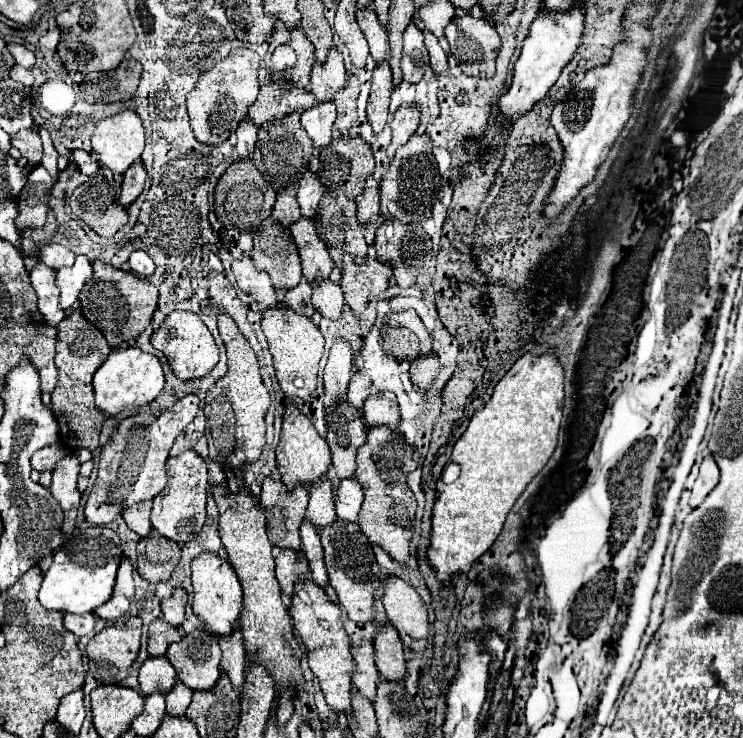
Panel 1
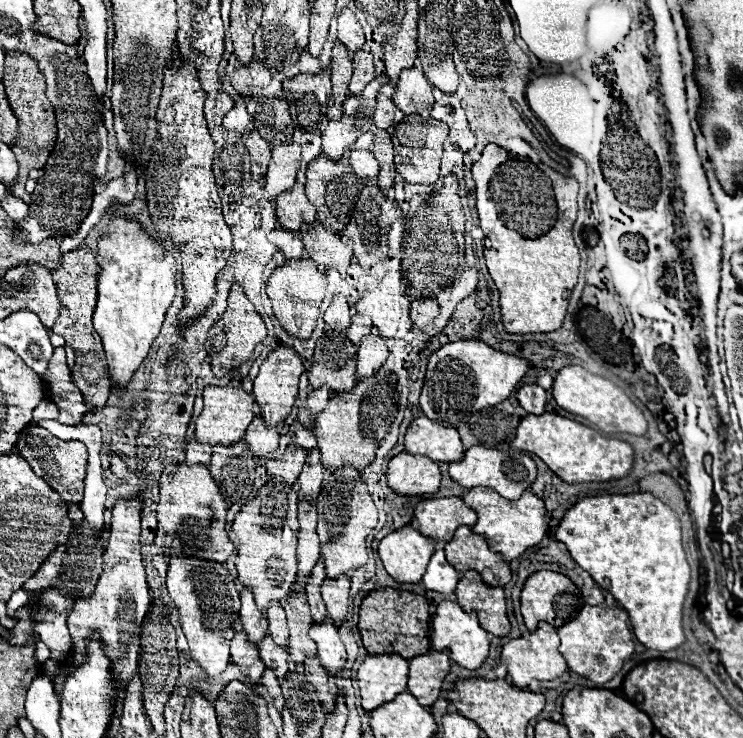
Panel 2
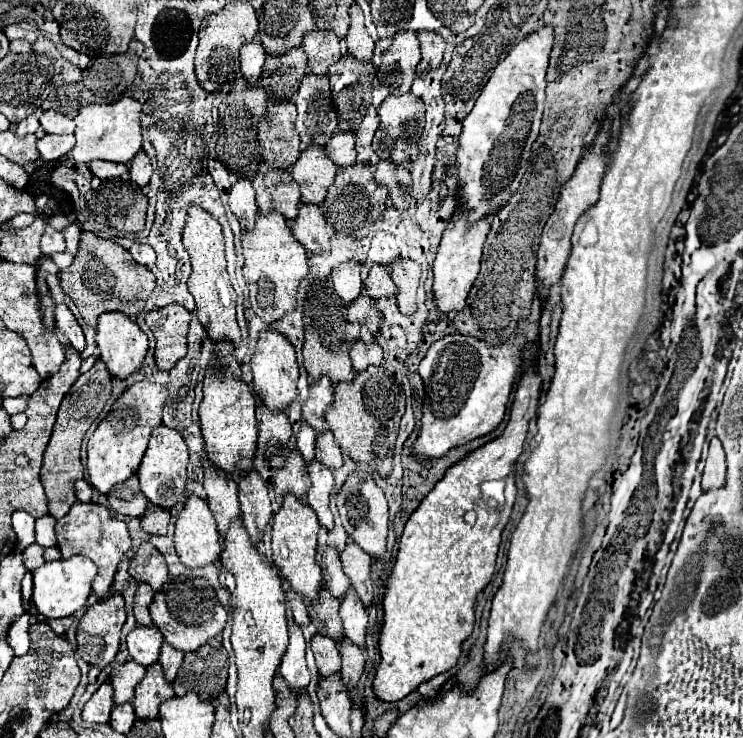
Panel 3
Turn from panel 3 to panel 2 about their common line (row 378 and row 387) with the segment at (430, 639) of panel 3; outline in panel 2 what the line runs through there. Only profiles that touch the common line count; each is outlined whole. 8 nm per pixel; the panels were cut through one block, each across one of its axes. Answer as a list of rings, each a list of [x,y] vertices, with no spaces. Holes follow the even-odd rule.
[[[524,384],[524,386],[516,392],[516,398],[518,398],[520,406],[522,406],[528,414],[542,414],[542,412],[544,412],[546,390],[540,388],[538,384]]]

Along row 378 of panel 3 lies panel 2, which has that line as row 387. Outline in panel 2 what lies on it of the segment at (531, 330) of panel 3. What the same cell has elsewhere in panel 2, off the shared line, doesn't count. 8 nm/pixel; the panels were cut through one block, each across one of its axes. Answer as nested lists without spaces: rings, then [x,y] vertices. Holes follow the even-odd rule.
[[[456,340],[444,344],[428,360],[428,370],[420,394],[420,408],[430,418],[448,428],[458,428],[462,420],[468,420],[472,412],[484,406],[496,406],[504,402],[516,384],[526,374],[528,364],[524,358],[502,354],[478,340]]]

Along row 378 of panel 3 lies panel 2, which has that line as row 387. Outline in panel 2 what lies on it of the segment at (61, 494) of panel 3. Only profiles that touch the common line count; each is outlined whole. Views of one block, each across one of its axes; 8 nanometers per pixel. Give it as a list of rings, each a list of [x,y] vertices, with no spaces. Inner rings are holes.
[[[82,246],[76,252],[66,252],[62,258],[62,266],[58,270],[54,270],[52,276],[54,276],[56,288],[58,288],[58,298],[60,298],[60,306],[62,306],[60,316],[58,316],[56,324],[52,326],[52,332],[64,336],[64,340],[74,348],[76,362],[74,362],[74,370],[72,370],[72,382],[82,392],[90,412],[100,412],[106,406],[106,400],[108,400],[108,394],[112,388],[112,380],[110,380],[110,374],[106,368],[106,356],[102,350],[100,336],[96,334],[96,330],[92,326],[92,314],[94,314],[94,306],[96,306],[96,296],[98,296],[96,256],[86,246]]]

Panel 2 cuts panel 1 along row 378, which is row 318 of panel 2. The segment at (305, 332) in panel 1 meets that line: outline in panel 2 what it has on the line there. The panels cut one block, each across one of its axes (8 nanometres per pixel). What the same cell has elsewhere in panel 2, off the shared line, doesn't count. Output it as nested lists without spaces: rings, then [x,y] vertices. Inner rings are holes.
[[[310,258],[286,260],[280,268],[276,268],[270,274],[266,290],[268,290],[268,298],[272,302],[274,314],[280,320],[282,328],[288,330],[288,334],[292,334],[292,336],[308,340],[316,326],[316,318],[320,314],[320,302],[326,292],[326,274],[322,274],[318,270],[316,262]]]

